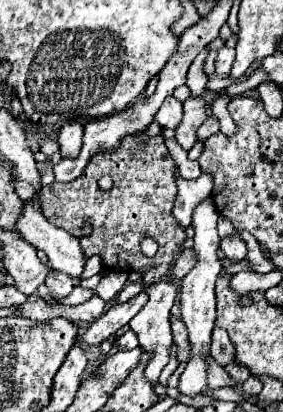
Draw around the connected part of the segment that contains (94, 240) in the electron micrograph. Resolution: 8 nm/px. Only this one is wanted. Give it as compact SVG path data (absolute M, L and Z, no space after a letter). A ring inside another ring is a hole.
M143 132L135 138L125 138L123 146L115 150L115 154L97 154L77 180L43 186L39 192L41 212L49 222L79 238L85 258L99 256L105 268L123 272L129 272L131 268L135 272L145 272L147 282L159 282L161 276L171 270L171 258L179 254L179 246L185 242L185 230L171 214L177 196L173 172L177 172L177 166L163 144L163 136L149 138ZM105 174L115 182L109 192L103 192L97 186L97 180ZM87 218L93 224L91 236L81 234ZM143 238L157 240L159 250L153 258L147 258L141 252Z

